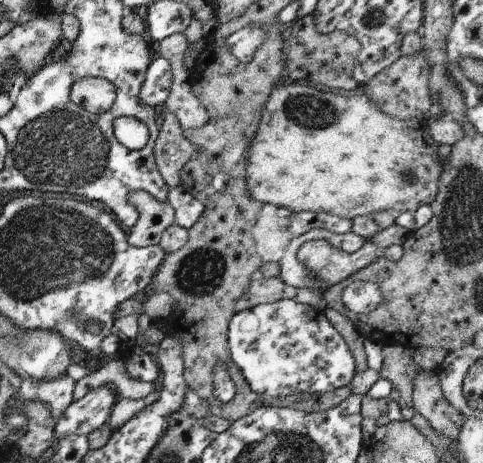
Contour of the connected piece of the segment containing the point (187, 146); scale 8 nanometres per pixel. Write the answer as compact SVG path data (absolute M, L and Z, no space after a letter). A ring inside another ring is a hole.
M164 112L160 136L155 142L154 154L158 170L169 188L181 185L180 171L191 160L198 158L198 146L184 138L183 128L172 112Z

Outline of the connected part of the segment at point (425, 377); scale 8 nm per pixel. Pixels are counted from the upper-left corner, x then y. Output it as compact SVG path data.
M436 371L418 372L414 378L412 399L415 412L422 414L434 430L448 436L455 443L465 417L446 400Z

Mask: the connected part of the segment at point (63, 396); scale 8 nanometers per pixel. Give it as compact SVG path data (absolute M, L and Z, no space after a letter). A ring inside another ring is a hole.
M68 374L56 378L56 380L23 379L20 383L19 394L22 402L44 402L50 406L50 414L54 420L58 420L64 410L73 403L75 381Z

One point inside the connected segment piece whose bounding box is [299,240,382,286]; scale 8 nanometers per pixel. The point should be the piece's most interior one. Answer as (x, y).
(329, 266)

